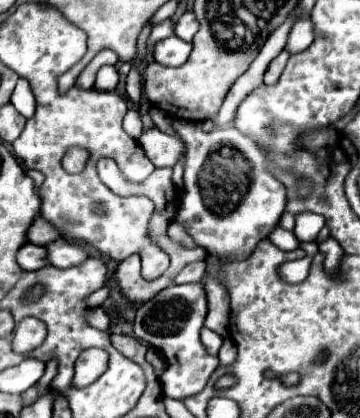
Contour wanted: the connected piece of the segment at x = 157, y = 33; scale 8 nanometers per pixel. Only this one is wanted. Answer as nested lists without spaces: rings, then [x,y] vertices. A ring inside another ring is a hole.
[[[168,18],[168,20],[164,20],[164,22],[160,22],[160,24],[156,24],[152,28],[152,34],[148,38],[148,60],[150,62],[152,62],[152,48],[156,44],[156,40],[164,40],[164,38],[168,38],[172,34],[174,34],[174,20],[172,18]]]

